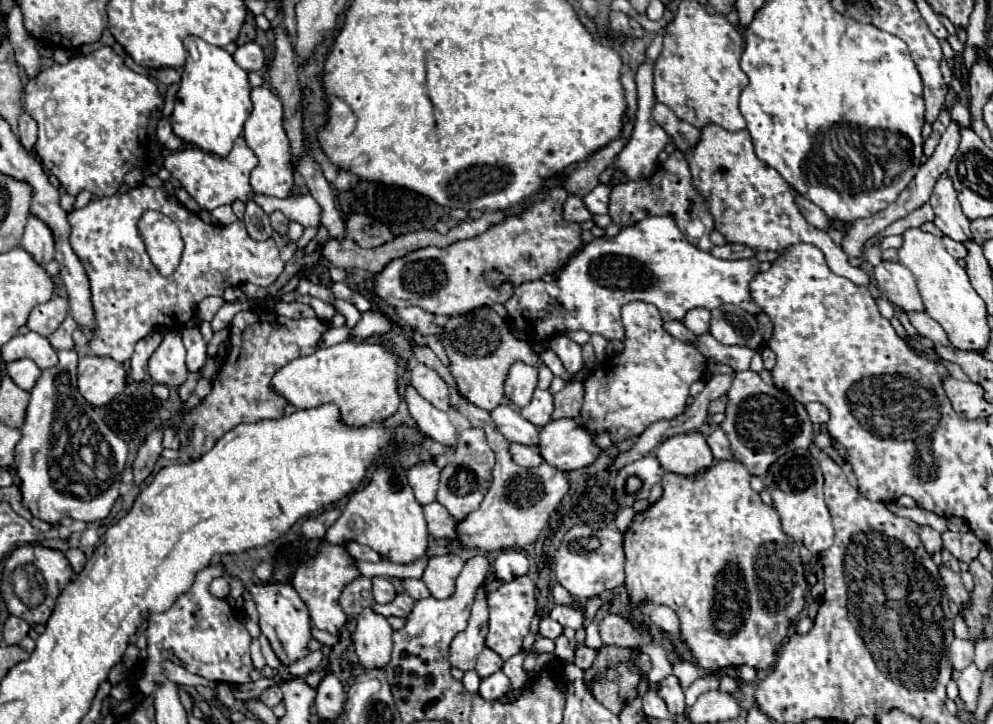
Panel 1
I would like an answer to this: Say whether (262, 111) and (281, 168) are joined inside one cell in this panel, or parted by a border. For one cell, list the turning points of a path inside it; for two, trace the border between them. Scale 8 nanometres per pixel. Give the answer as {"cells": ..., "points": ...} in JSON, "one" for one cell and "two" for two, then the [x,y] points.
{"cells":"one","points":[[275,140]]}

